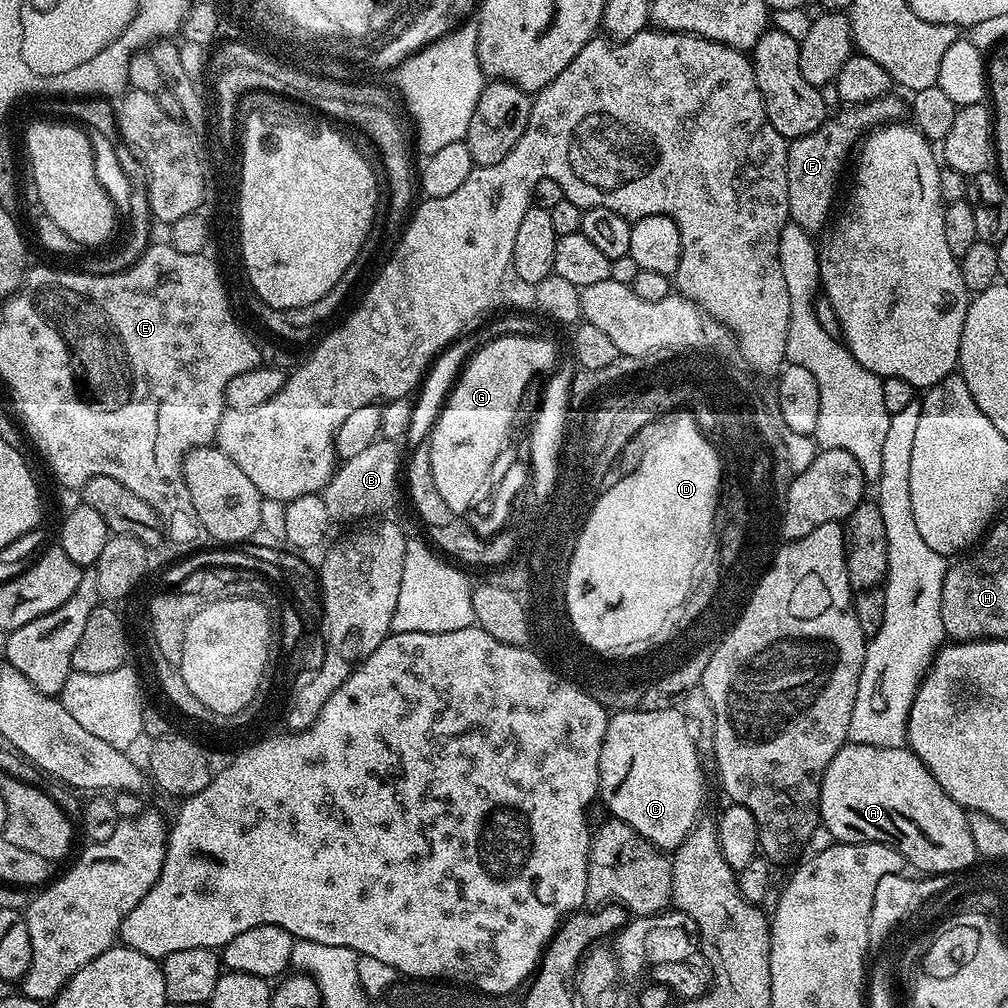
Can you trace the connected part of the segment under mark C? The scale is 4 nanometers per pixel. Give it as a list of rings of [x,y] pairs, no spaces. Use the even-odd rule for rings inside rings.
[[[673,706],[666,709],[648,710],[634,709],[632,711],[613,711],[608,717],[606,726],[606,738],[602,742],[602,754],[598,758],[598,778],[600,779],[599,799],[604,799],[604,804],[609,808],[611,815],[615,819],[626,822],[636,832],[642,834],[642,838],[649,840],[658,850],[674,850],[690,834],[690,830],[701,819],[700,811],[704,808],[704,795],[708,788],[704,785],[704,768],[700,765],[700,752],[696,749],[696,740],[692,737],[690,721],[679,707]]]

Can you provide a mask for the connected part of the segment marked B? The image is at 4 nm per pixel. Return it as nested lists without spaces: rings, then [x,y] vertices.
[[[381,438],[337,467],[322,493],[329,519],[360,520],[386,512],[395,504],[402,470],[398,447],[397,441]]]

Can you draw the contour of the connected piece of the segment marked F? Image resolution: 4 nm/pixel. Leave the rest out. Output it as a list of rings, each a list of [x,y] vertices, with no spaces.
[[[889,94],[844,111],[848,112],[840,112],[837,116],[835,113],[824,121],[821,128],[814,130],[814,134],[806,134],[791,141],[788,146],[788,214],[791,223],[802,226],[802,230],[813,234],[823,233],[833,215],[832,199],[836,196],[836,187],[840,184],[840,175],[844,172],[848,151],[852,147],[853,151],[869,130],[881,124],[899,121],[903,112],[905,115],[906,104],[905,101],[903,104],[896,94]]]

